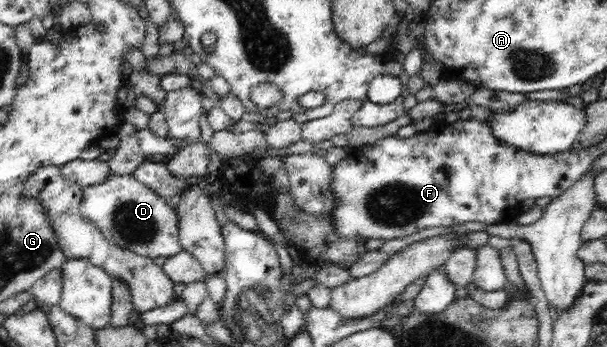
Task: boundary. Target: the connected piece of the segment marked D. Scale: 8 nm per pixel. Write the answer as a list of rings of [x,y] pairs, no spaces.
[[[111,173],[107,179],[82,190],[81,215],[99,227],[109,244],[153,261],[184,251],[179,242],[179,216],[175,208],[151,188],[137,181],[133,174]]]

